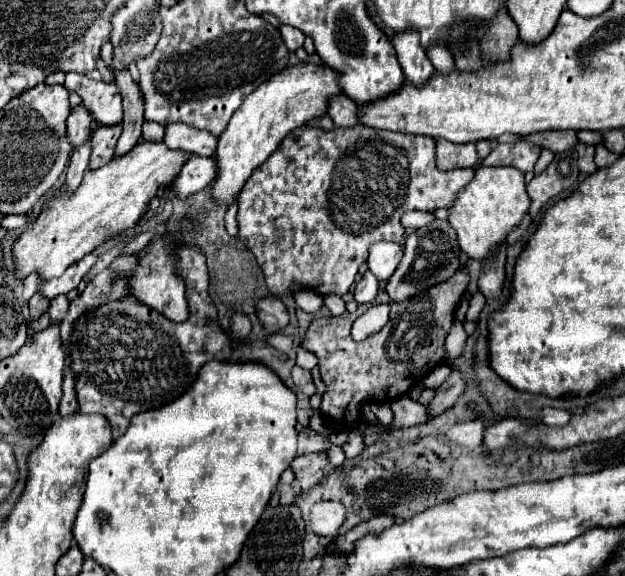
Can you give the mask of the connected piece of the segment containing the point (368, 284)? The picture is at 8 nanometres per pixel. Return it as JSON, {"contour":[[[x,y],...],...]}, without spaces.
{"contour":[[[365,271],[361,281],[355,285],[353,297],[357,303],[371,303],[377,297],[377,289],[379,289],[379,281],[371,271]]]}

